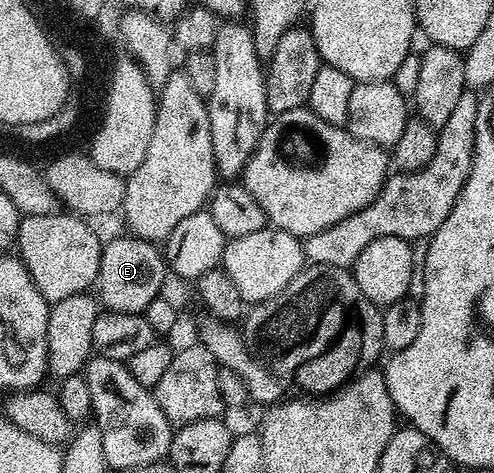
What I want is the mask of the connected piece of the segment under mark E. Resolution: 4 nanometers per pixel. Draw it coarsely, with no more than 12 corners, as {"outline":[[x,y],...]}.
{"outline":[[123,233],[103,244],[98,299],[144,313],[160,297],[166,260]]}

